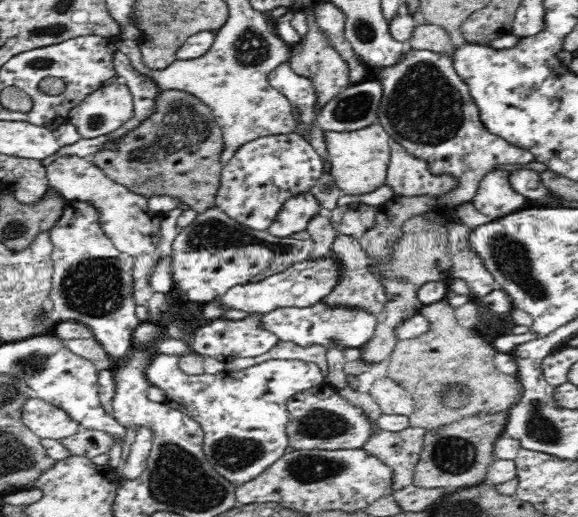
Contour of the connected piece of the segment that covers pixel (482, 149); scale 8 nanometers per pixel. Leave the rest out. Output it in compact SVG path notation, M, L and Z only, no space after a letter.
M409 49L404 57L388 67L381 67L377 80L382 84L382 99L377 111L377 123L395 142L403 145L413 156L426 160L431 173L450 174L457 180L457 188L447 196L441 196L438 203L446 208L459 208L471 203L478 194L481 180L499 164L527 164L534 160L529 151L516 147L507 140L490 133L483 127L479 107L471 98L469 87L459 77L451 57L442 52Z

